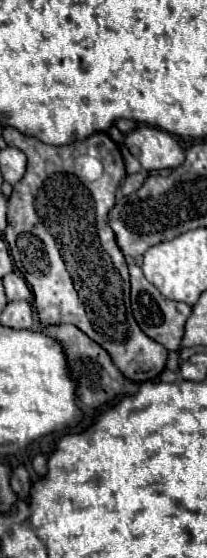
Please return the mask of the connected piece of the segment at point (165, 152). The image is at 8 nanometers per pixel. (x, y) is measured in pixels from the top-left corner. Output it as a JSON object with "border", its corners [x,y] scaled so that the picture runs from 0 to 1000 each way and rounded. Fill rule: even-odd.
{"border":[[[676,224],[638,238],[618,238],[599,260],[647,281],[667,281],[676,296],[705,306],[860,299],[889,285],[889,267],[850,253],[850,246],[715,224]]]}

